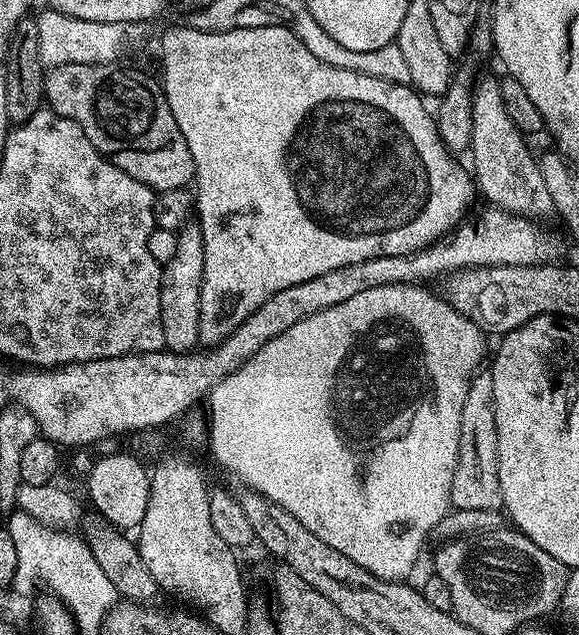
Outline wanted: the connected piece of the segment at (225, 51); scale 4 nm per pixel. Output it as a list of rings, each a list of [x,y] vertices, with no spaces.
[[[286,25],[245,27],[224,33],[193,31],[186,27],[171,29],[163,37],[161,84],[169,111],[173,111],[173,119],[177,119],[177,127],[181,127],[185,143],[189,143],[189,155],[193,155],[195,211],[203,236],[199,340],[204,346],[214,347],[225,340],[236,327],[245,323],[245,319],[249,319],[249,315],[253,315],[253,311],[257,311],[257,307],[261,307],[261,303],[265,303],[265,299],[277,295],[277,291],[285,291],[285,287],[317,279],[317,275],[325,275],[325,271],[337,267],[349,267],[378,257],[418,253],[420,249],[435,244],[464,220],[463,212],[471,201],[471,189],[473,193],[473,177],[455,162],[458,160],[443,145],[432,110],[423,106],[424,98],[402,81],[387,81],[383,77],[321,63],[321,59],[317,59],[317,55],[313,55],[313,51],[309,51],[309,47],[305,47],[305,43],[301,43]]]

